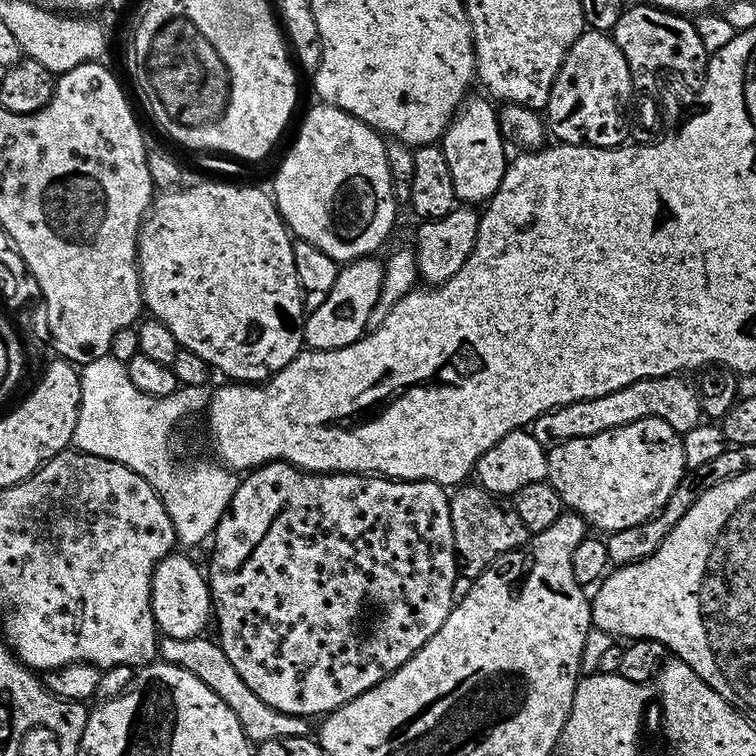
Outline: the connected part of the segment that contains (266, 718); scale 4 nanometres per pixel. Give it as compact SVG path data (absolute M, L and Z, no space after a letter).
M164 638L159 641L158 652L163 663L187 668L190 674L194 674L194 678L198 678L210 690L214 690L214 694L218 694L218 698L222 698L222 702L226 702L226 706L230 706L230 710L234 710L234 718L238 718L238 722L242 722L242 730L248 735L248 739L253 745L259 746L279 740L306 740L313 735L314 728L312 730L308 725L311 723L305 717L282 714L278 710L266 706L266 702L262 702L262 698L258 698L258 694L254 694L254 690L250 690L250 686L246 686L246 682L242 682L238 670L234 670L234 666L226 658L219 643L207 644L206 641L207 639L204 638L194 640Z

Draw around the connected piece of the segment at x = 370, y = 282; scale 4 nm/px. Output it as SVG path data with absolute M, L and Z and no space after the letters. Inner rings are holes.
M376 258L357 260L341 271L325 301L308 314L303 323L304 344L307 349L320 352L344 349L367 333L367 324L380 303L380 292L383 290L385 277L385 265L378 261Z

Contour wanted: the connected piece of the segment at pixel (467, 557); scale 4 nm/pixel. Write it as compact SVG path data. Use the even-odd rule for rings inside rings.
M479 486L468 487L461 487L455 493L457 496L451 497L454 532L458 532L454 534L454 546L465 573L474 571L479 564L487 565L489 563L488 550L494 550L494 546L505 549L508 546L508 553L512 554L517 551L520 543L527 545L530 540L529 525L516 524L516 519L520 517L519 512L516 511L512 520L508 520L502 516L502 512L505 512L509 505L501 497L493 496L491 492ZM518 526L522 527L518 528Z

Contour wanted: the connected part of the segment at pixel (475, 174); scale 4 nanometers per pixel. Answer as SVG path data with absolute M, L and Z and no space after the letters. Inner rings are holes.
M487 99L470 100L449 123L442 137L442 151L452 171L457 197L462 201L464 197L472 196L469 205L484 206L498 194L508 173L510 155L504 149L506 137L502 131L502 120L491 108L493 105Z

